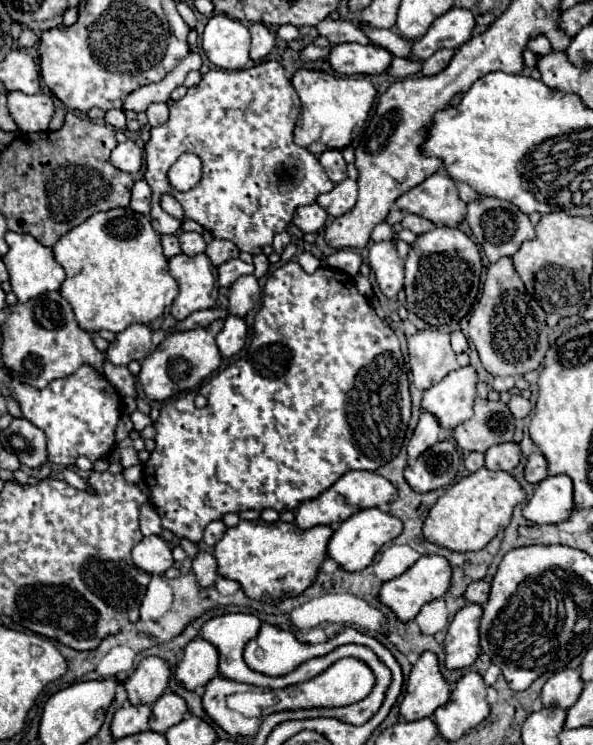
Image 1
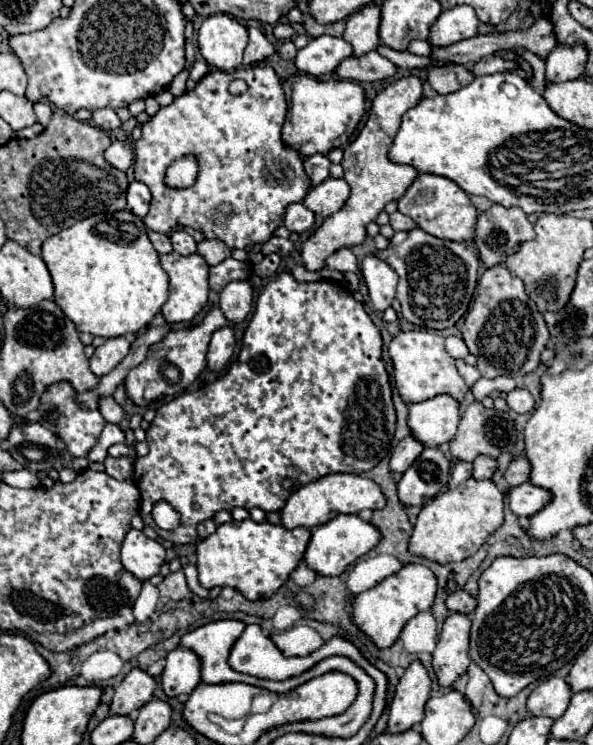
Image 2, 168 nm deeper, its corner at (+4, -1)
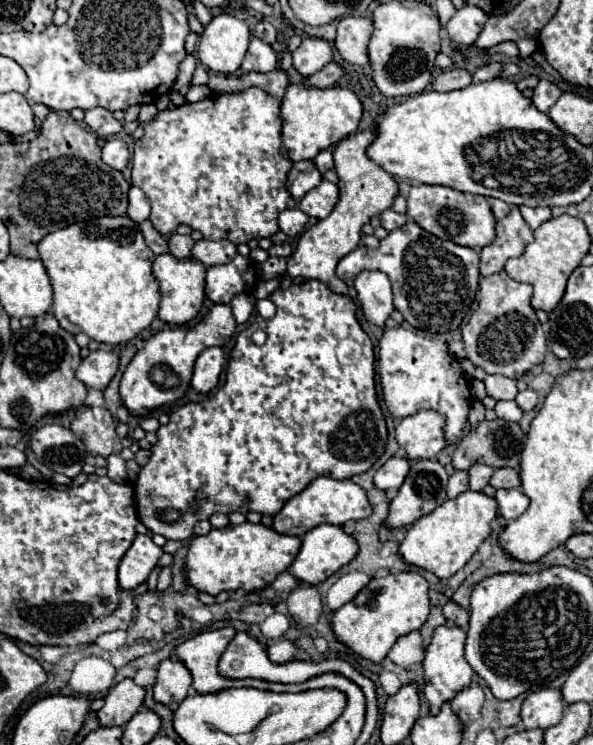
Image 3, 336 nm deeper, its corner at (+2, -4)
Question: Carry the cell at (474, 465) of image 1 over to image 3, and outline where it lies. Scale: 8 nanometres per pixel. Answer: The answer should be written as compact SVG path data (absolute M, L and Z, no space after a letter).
M455 470L455 474L449 478L449 486L447 486L447 496L449 498L457 498L461 492L465 492L469 488L469 476L467 472L459 472Z

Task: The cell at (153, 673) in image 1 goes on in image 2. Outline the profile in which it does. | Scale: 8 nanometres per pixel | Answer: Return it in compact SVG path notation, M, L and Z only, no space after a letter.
M131 669L131 673L115 687L115 695L111 701L111 713L117 715L133 715L145 703L153 699L153 691L157 681L143 669Z

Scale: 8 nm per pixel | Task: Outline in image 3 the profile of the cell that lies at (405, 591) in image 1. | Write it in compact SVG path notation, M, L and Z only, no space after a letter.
M417 572L373 576L371 582L345 606L333 612L331 630L335 638L361 658L379 664L397 638L415 632L429 616L429 584Z

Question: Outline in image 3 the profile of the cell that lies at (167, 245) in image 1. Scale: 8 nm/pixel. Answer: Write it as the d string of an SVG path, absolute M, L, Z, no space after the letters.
M143 220L143 222L139 224L139 228L141 228L143 236L145 236L147 246L149 246L155 254L165 254L165 252L167 252L167 240L165 240L165 236L163 236L161 232L157 232L149 220Z

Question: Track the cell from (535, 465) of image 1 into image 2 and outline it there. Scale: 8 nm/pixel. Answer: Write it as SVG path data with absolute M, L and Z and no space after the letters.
M517 457L511 461L511 465L507 467L505 471L505 481L511 485L511 487L517 487L525 481L529 481L529 473L531 473L531 463L527 461L527 457Z

